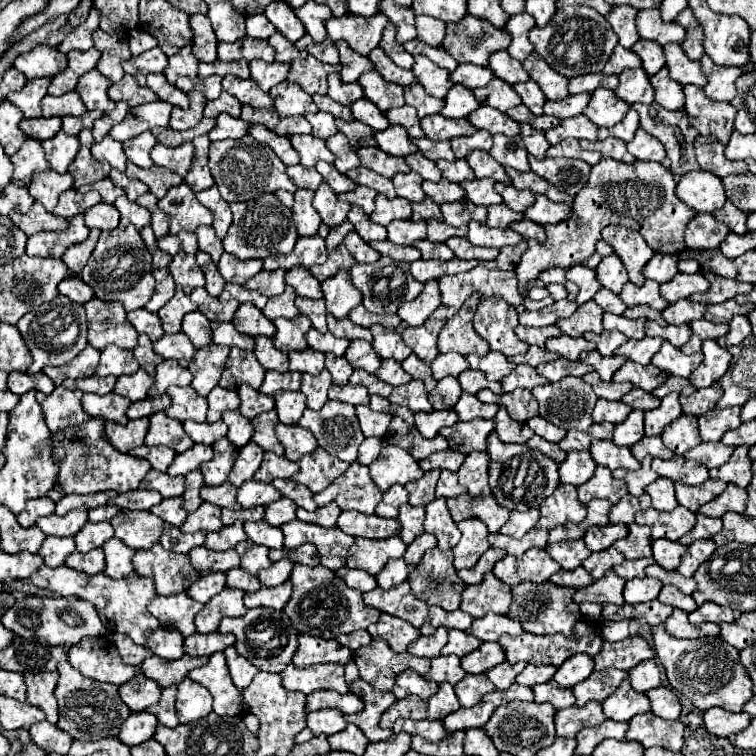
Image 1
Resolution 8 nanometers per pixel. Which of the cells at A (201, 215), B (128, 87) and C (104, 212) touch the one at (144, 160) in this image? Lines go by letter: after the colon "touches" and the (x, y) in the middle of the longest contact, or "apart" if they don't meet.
A: apart
B: apart
C: apart

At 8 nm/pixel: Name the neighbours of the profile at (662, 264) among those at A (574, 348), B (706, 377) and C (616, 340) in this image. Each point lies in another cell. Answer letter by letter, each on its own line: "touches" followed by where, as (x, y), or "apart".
A: apart
B: apart
C: apart

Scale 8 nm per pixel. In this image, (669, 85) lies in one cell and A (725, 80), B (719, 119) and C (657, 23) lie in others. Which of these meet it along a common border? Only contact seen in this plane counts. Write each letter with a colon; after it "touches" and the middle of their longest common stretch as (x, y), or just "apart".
A: apart
B: touches (684, 97)
C: apart

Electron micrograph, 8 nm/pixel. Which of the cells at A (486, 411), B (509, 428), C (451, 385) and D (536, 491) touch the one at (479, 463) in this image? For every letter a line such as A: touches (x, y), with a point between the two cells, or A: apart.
A: apart
B: apart
C: apart
D: touches (488, 471)

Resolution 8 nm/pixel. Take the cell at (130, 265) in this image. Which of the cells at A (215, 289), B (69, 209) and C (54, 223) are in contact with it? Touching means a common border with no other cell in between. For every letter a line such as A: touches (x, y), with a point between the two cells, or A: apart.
A: apart
B: apart
C: apart

